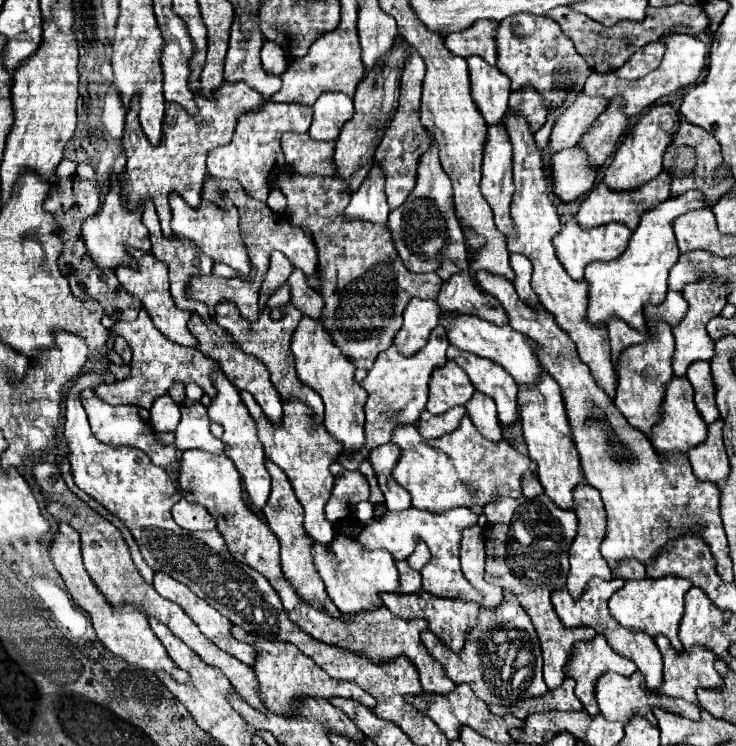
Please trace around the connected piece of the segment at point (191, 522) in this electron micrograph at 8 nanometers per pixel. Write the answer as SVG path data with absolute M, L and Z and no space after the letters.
M180 499L174 507L172 507L172 517L174 521L190 531L198 531L198 529L214 529L216 523L212 521L212 517L208 515L208 511L202 505L194 505L188 503L186 499Z

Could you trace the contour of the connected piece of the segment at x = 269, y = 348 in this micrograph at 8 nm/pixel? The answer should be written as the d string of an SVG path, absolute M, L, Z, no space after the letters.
M220 303L220 305L216 307L214 319L216 319L218 325L222 325L222 327L226 329L226 333L230 333L230 337L234 339L234 343L236 343L244 353L254 355L254 357L258 357L258 361L264 363L264 367L266 367L268 373L270 373L270 381L272 381L272 385L276 387L276 391L280 393L282 401L298 399L300 403L308 405L308 407L314 411L314 421L320 423L322 417L324 417L322 399L318 397L316 391L312 391L312 389L308 389L304 383L300 383L300 379L296 377L296 371L294 371L294 355L292 355L292 351L290 351L290 339L292 339L298 323L300 323L300 319L302 319L302 313L300 313L294 305L286 305L286 307L282 307L282 309L284 309L284 317L282 317L280 321L276 321L276 323L270 319L270 309L264 309L264 311L260 313L260 317L258 317L256 323L248 323L248 321L244 321L244 319L240 317L240 313L238 313L238 309L236 309L234 303Z

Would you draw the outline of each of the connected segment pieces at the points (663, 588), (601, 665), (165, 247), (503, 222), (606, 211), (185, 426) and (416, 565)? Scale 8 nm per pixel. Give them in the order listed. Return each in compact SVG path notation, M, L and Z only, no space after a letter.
M662 577L662 579L642 579L642 581L628 581L620 591L614 593L608 601L610 615L630 631L642 631L650 637L664 635L668 637L670 645L676 653L682 653L684 647L678 639L678 625L684 615L684 595L692 587L688 579L680 577Z
M596 635L588 643L574 645L572 661L568 663L568 667L564 667L564 673L576 681L574 693L582 701L590 717L598 715L598 703L594 697L596 681L608 671L632 675L636 671L636 665L630 659L620 657L602 635Z
M148 201L148 205L144 205L144 213L142 213L142 223L148 227L150 231L150 241L152 241L152 253L158 261L166 261L168 269L170 269L170 293L172 293L172 299L176 303L176 307L180 309L186 309L186 311L192 311L192 313L198 313L202 317L204 323L210 323L212 317L206 309L206 305L202 301L196 301L190 297L188 293L188 281L196 275L212 275L212 261L210 257L206 257L204 253L200 253L196 249L194 243L190 241L180 241L178 237L172 237L172 239L166 239L162 235L162 229L160 229L160 223L158 223L158 215L154 211L154 205L152 201Z
M502 123L488 125L482 163L482 195L494 211L496 227L508 235L512 233L510 201L514 193L512 183L512 143Z
M660 173L660 177L648 181L648 185L642 185L640 189L632 191L632 193L612 193L608 191L606 185L598 185L590 191L590 195L582 201L578 213L576 213L576 221L578 225L584 229L584 231L590 231L598 225L606 225L610 221L616 221L616 223L622 223L622 225L628 225L630 231L634 231L640 223L640 217L642 213L646 213L648 209L660 205L662 201L670 199L670 175L668 173Z
M184 401L180 405L180 425L176 429L174 445L180 451L200 449L206 453L222 453L224 445L210 433L210 419L206 415L206 407L200 401Z
M418 541L418 545L416 545L416 549L414 549L414 553L408 557L408 565L412 567L412 569L416 569L416 571L420 571L426 563L430 560L431 553L422 543L422 541Z

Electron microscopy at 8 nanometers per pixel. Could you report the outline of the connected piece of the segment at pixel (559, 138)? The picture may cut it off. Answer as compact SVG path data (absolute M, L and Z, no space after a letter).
M586 93L578 95L574 105L568 107L556 119L556 125L550 135L552 153L576 145L582 139L582 135L590 129L592 121L596 121L596 117L608 107L608 103L610 101L606 97L590 97Z

